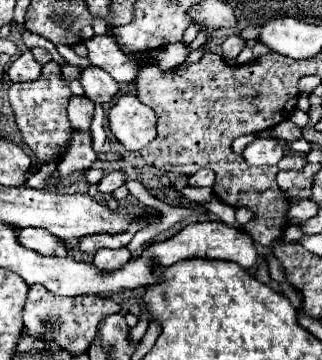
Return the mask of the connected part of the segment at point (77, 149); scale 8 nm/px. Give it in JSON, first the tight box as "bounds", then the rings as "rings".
{"bounds":[57,132,97,178],"rings":[[[75,132],[67,146],[67,154],[57,164],[57,174],[59,178],[65,178],[77,170],[87,170],[91,168],[95,158],[97,156],[91,148],[91,136],[83,136],[81,132]]]}

